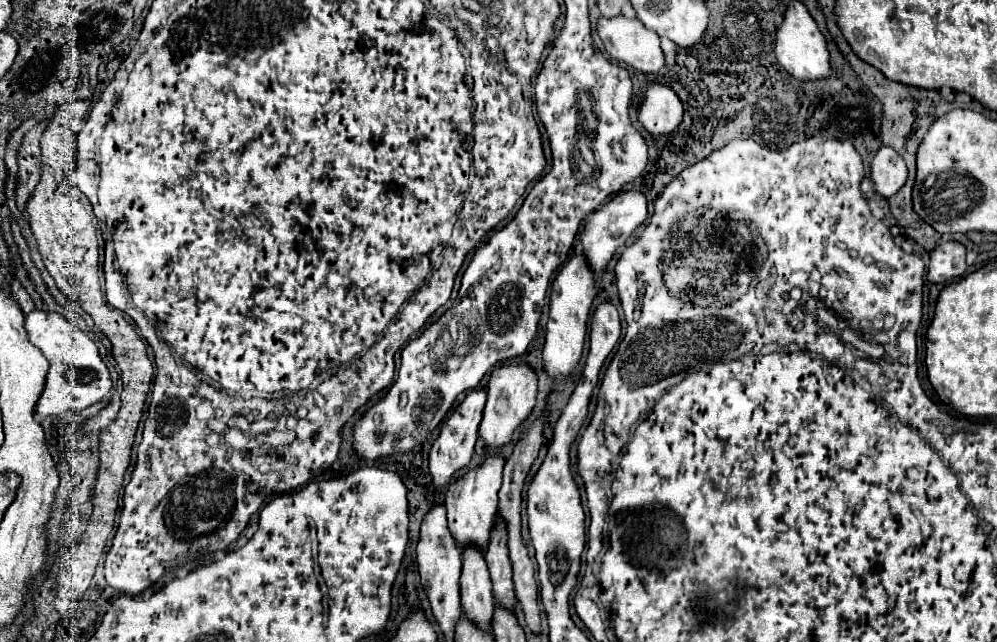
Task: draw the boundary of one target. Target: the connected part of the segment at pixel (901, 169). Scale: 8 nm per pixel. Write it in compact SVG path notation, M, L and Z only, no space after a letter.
M881 147L871 163L871 179L883 197L893 197L907 181L905 159L893 147Z

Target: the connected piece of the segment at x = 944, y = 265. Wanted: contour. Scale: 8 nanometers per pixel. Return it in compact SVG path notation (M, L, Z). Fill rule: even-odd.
M957 241L937 245L931 251L927 279L931 283L947 283L963 277L967 273L965 255L967 255L967 249Z

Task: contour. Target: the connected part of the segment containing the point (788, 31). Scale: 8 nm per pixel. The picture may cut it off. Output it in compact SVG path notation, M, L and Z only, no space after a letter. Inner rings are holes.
M801 1L789 3L789 7L783 15L783 23L777 27L775 57L777 57L777 63L781 67L785 67L799 81L819 81L819 79L825 79L833 73L829 49L827 49L827 39L823 37L815 19L809 15L807 7Z

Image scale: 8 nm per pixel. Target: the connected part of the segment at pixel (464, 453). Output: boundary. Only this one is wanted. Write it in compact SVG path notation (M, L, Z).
M471 391L467 393L467 397L463 399L463 403L453 411L453 415L443 423L439 437L435 439L431 451L429 451L429 471L433 477L433 485L439 489L443 485L449 485L455 477L455 473L459 469L465 469L471 459L473 459L473 451L475 451L475 443L477 443L477 429L483 417L483 409L485 409L485 401L487 395L485 391Z

